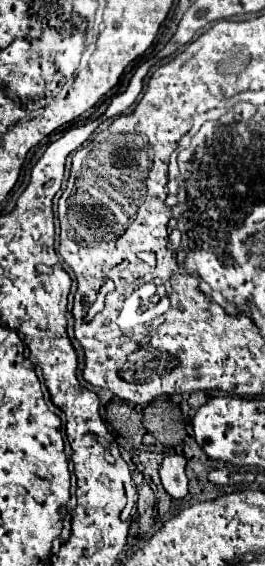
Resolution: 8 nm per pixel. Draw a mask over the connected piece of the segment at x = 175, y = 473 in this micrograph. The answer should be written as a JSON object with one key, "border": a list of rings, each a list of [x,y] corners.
{"border":[[[167,455],[159,467],[161,483],[173,499],[183,499],[187,495],[187,477],[185,477],[187,459],[183,455]]]}

